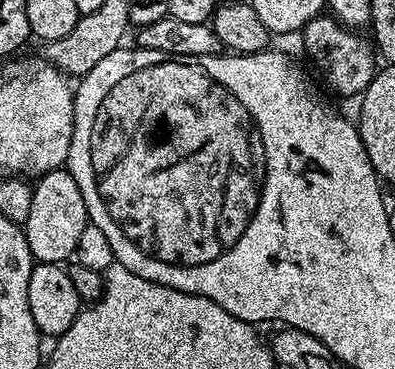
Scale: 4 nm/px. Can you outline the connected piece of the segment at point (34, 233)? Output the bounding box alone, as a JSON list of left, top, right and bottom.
[25,168,89,265]

